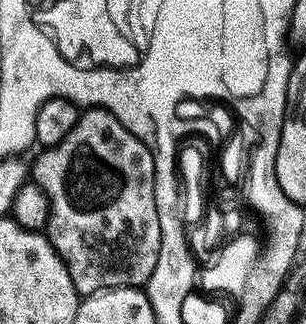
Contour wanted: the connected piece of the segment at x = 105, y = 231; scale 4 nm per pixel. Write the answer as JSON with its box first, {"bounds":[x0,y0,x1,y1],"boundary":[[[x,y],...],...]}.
{"bounds":[32,108,160,296],"boundary":[[[86,108],[79,113],[76,128],[60,144],[45,147],[41,153],[34,166],[32,162],[32,181],[46,193],[50,205],[44,233],[60,260],[64,260],[78,295],[89,296],[121,286],[145,287],[160,253],[160,219],[153,195],[154,157],[149,148],[105,108]]]}

